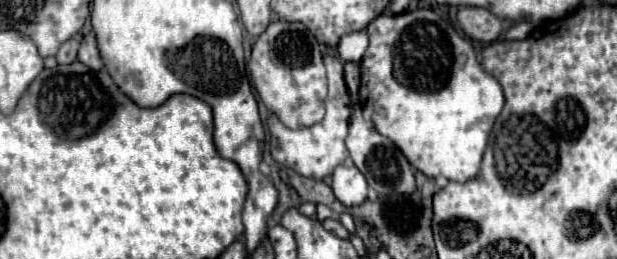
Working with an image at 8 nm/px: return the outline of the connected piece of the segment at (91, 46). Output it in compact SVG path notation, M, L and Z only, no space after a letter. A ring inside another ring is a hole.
M86 33L84 35L82 45L80 45L80 51L78 51L78 61L82 61L84 65L92 67L94 71L100 71L104 67L102 57L100 57L98 47L96 47L96 35L94 33Z

